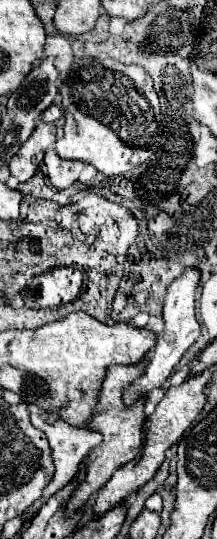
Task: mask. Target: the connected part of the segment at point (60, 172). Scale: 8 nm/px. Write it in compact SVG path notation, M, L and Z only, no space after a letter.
M54 149L46 151L44 163L46 163L46 169L48 169L46 175L56 189L72 187L78 181L82 169L84 169L82 161L64 161L62 157L58 157L58 153L54 153Z

